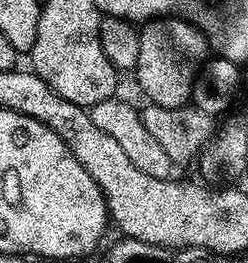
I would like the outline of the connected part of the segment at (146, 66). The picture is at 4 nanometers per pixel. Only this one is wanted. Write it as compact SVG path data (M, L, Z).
M160 17L150 20L140 30L139 36L141 49L138 50L133 78L139 82L146 102L156 103L165 109L184 106L191 98L195 76L209 55L206 35L182 17Z

